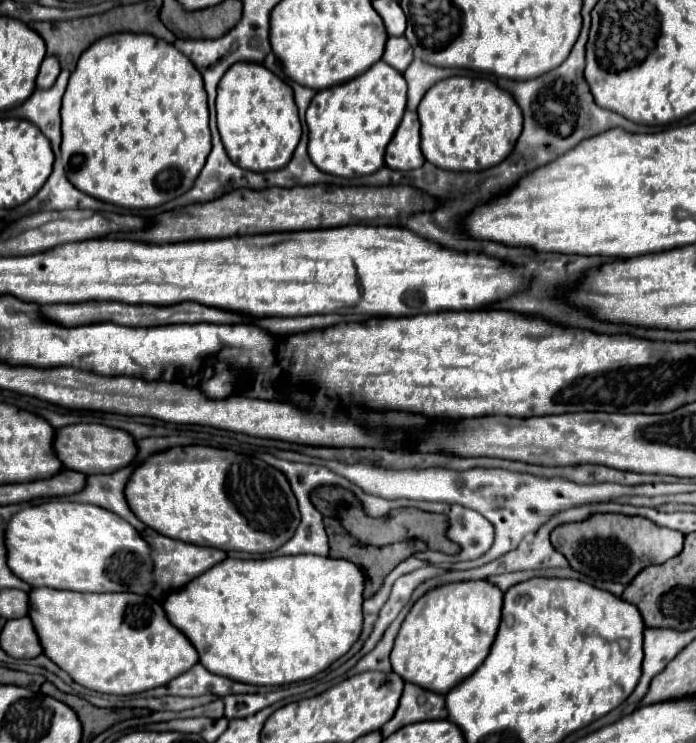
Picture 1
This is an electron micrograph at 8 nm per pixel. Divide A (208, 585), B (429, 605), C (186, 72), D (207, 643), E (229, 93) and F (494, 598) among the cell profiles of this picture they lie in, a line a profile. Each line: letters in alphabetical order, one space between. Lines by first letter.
A D
B F
C
E

